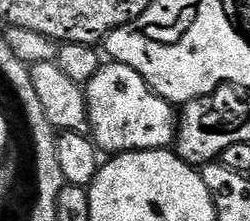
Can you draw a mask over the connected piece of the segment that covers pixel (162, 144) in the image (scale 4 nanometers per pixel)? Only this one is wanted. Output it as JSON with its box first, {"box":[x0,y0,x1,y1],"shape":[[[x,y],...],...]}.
{"box":[84,63,179,153],"shape":[[[102,63],[84,89],[89,106],[91,136],[102,153],[165,150],[176,141],[179,116],[174,105],[155,94],[143,77],[131,70],[131,66]]]}

